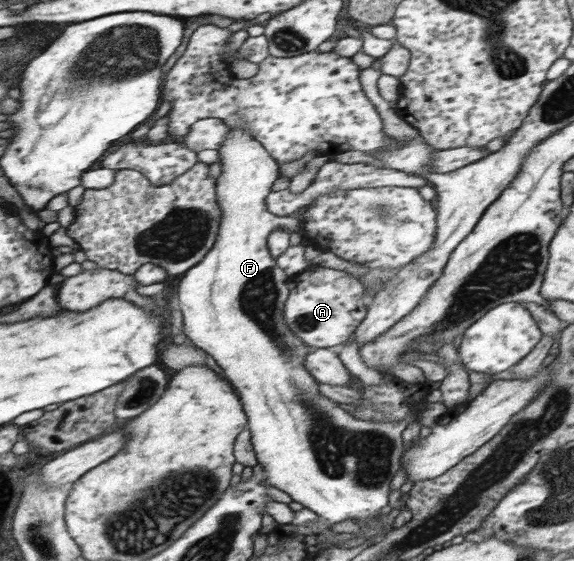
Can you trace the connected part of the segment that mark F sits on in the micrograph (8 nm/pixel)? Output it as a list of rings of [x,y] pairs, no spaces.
[[[238,125],[229,127],[227,138],[216,150],[223,169],[217,177],[217,201],[223,216],[217,243],[200,264],[178,280],[184,335],[188,342],[212,355],[239,391],[249,417],[250,443],[257,463],[268,475],[267,484],[286,492],[294,501],[328,521],[340,523],[344,519],[356,519],[362,535],[376,544],[392,529],[392,523],[386,521],[384,525],[380,521],[380,511],[388,505],[392,477],[400,471],[400,457],[404,453],[402,431],[415,421],[414,414],[408,413],[402,422],[362,420],[320,392],[320,384],[306,368],[306,359],[315,348],[296,337],[286,322],[284,307],[289,297],[289,275],[278,267],[269,252],[270,234],[278,229],[296,232],[301,222],[290,215],[278,217],[267,208],[268,193],[272,191],[274,179],[278,179],[278,163],[248,129]]]

